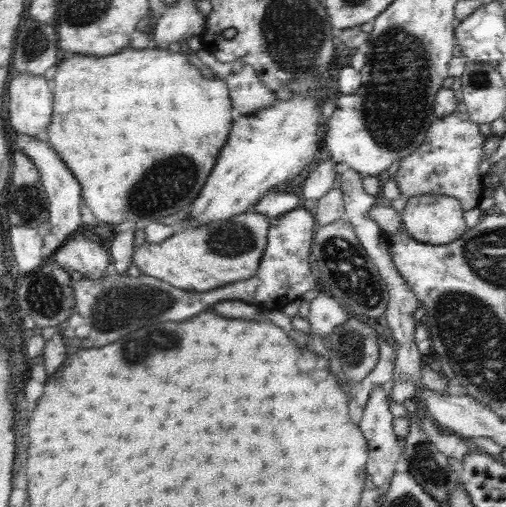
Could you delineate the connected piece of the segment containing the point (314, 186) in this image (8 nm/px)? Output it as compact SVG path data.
M332 157L326 161L318 160L313 172L305 181L301 192L303 199L320 200L328 193L336 191L334 187L338 183L338 175L340 175L338 169L343 169L342 164Z

